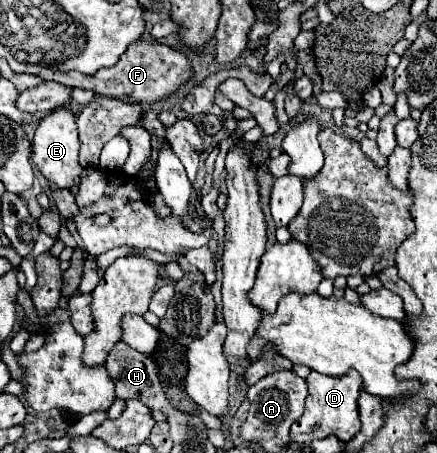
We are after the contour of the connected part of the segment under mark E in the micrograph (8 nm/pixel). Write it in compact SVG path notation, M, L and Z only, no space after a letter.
M57 109L45 119L39 121L39 127L33 137L33 163L41 171L41 175L47 179L47 183L53 183L57 189L69 189L75 181L79 181L83 167L77 159L79 153L79 139L77 139L77 123L75 115L69 109Z

